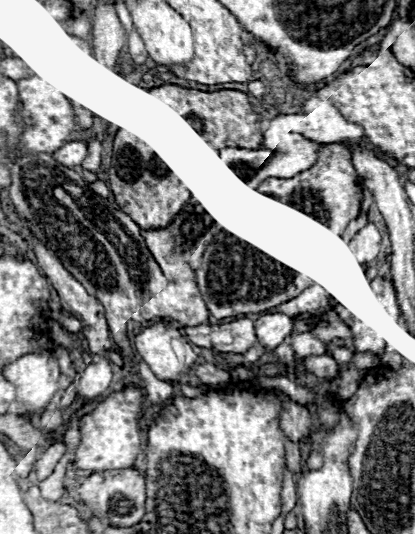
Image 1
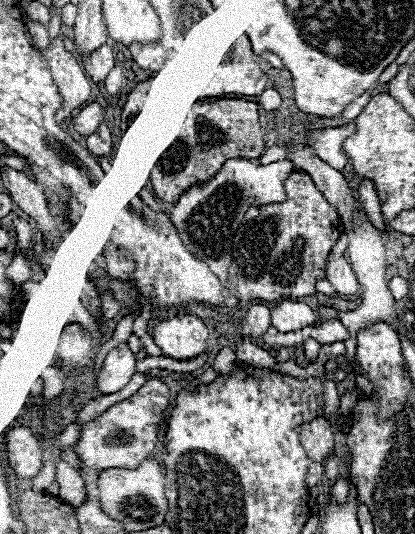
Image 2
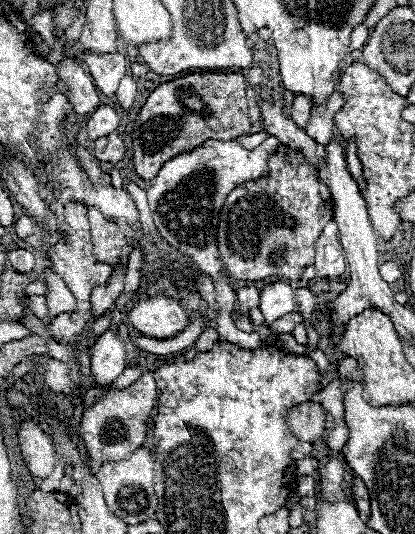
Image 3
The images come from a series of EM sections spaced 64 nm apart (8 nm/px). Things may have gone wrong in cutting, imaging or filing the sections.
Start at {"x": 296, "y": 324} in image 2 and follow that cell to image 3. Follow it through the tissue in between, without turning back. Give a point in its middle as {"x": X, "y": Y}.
{"x": 278, "y": 298}

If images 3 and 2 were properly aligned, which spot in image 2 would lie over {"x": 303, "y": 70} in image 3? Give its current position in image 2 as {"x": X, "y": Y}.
{"x": 322, "y": 97}

